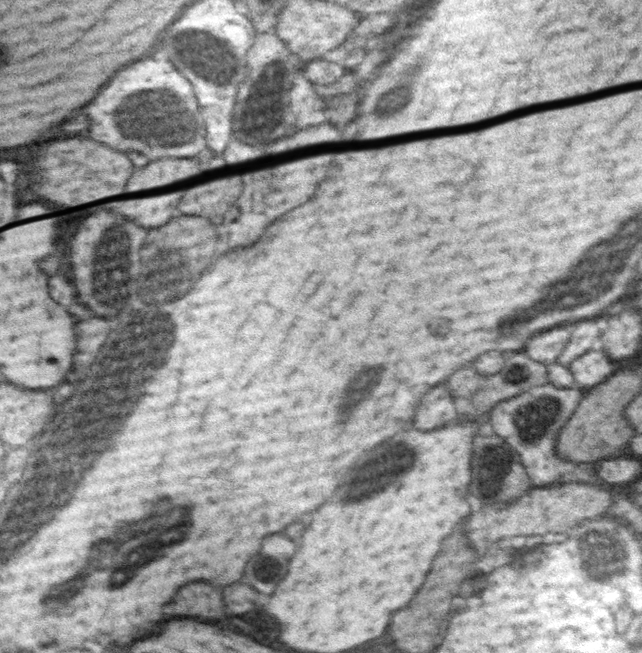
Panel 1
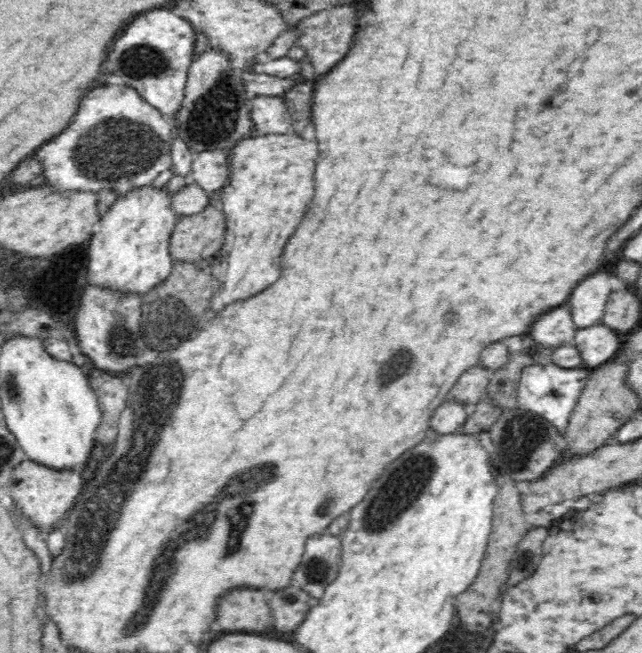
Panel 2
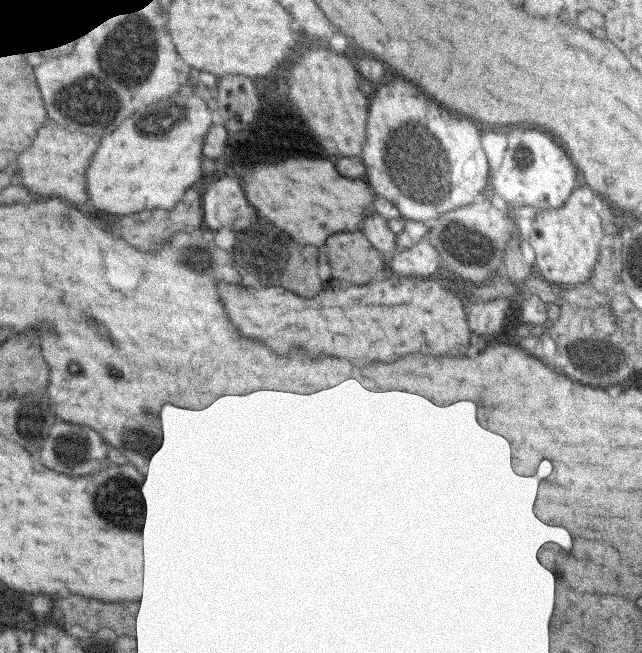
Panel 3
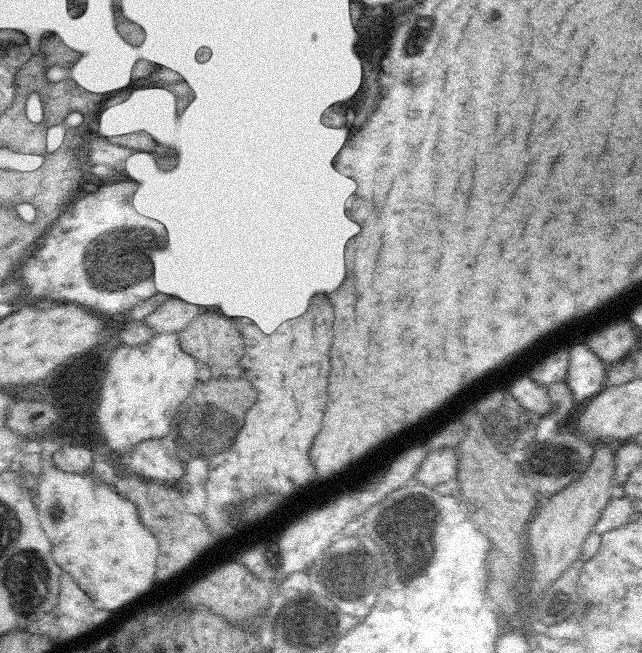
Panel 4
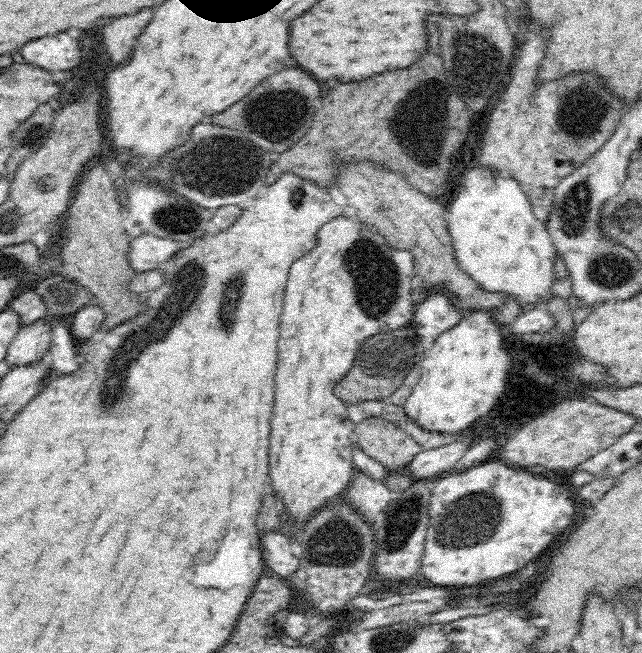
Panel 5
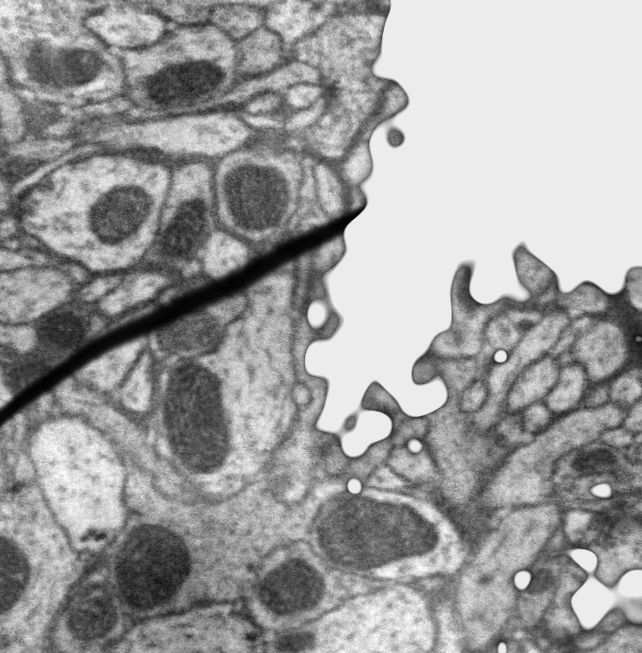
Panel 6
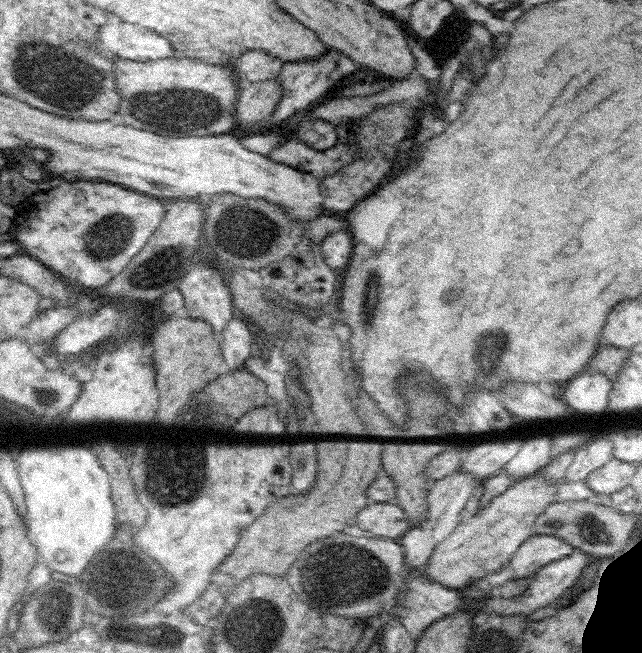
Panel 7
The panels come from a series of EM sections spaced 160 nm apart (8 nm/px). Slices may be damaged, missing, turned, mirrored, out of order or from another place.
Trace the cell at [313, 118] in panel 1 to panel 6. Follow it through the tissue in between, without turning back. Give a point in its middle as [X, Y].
[331, 191]

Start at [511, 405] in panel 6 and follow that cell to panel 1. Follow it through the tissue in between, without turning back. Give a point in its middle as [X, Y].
[544, 349]

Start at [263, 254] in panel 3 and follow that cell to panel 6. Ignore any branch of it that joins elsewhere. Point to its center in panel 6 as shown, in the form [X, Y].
[197, 323]

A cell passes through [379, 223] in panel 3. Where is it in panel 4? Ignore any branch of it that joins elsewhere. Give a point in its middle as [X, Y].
[171, 318]

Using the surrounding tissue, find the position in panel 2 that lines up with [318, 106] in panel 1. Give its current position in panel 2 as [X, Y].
[274, 96]

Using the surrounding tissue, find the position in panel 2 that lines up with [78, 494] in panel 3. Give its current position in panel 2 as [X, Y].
[371, 562]

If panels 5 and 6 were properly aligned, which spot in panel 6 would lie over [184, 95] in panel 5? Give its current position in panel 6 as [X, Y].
[382, 609]

